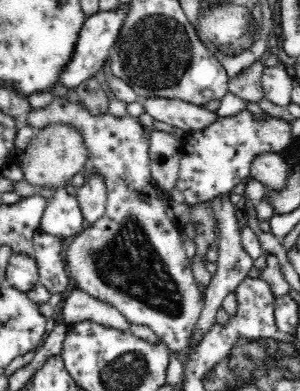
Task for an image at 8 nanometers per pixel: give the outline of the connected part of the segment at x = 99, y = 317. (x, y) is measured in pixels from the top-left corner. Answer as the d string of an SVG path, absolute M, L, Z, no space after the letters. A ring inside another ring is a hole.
M73 288L64 300L60 320L67 325L93 321L121 331L129 331L129 322L119 311L86 293Z

